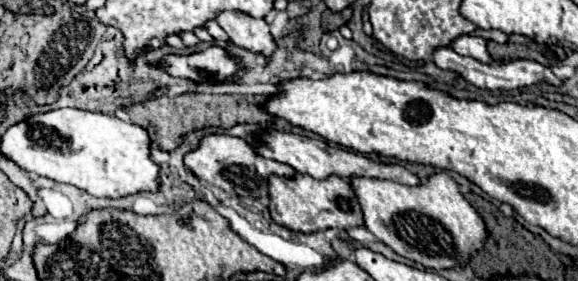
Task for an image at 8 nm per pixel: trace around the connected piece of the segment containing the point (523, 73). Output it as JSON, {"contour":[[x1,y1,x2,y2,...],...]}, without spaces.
{"contour":[[438,46,434,48,434,54,432,54,432,62,444,70,456,70,458,74,462,74,468,82,476,84,478,88,486,88,486,90,514,90,514,88,524,88,524,86,530,86,534,82,540,82,540,80,546,80,550,84,560,84,562,80,556,78,552,74,550,68,534,62,534,60,508,60,508,62,502,62,502,60,492,60,490,64,482,64,478,62,476,58,472,56,460,56,456,54,450,46]]}

